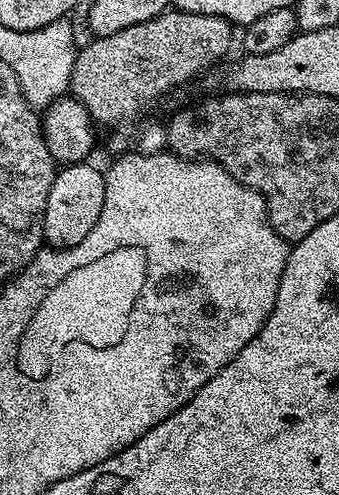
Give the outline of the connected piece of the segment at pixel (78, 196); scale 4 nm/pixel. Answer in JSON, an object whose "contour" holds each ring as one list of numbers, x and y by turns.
{"contour":[[90,162,59,167,54,174,52,190,48,190,48,202,42,219,45,243,51,248,71,248,84,242,84,238,88,238,88,230,92,230,100,218,105,193,106,178,101,167,93,168]]}

